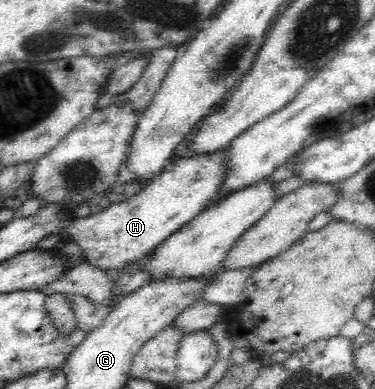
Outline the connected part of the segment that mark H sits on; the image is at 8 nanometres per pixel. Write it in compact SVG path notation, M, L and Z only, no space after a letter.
M226 146L213 152L193 153L168 164L153 177L139 194L127 202L113 204L108 208L71 222L64 236L77 241L84 262L103 269L121 268L149 251L155 250L166 238L199 216L217 198L225 174L229 170Z

